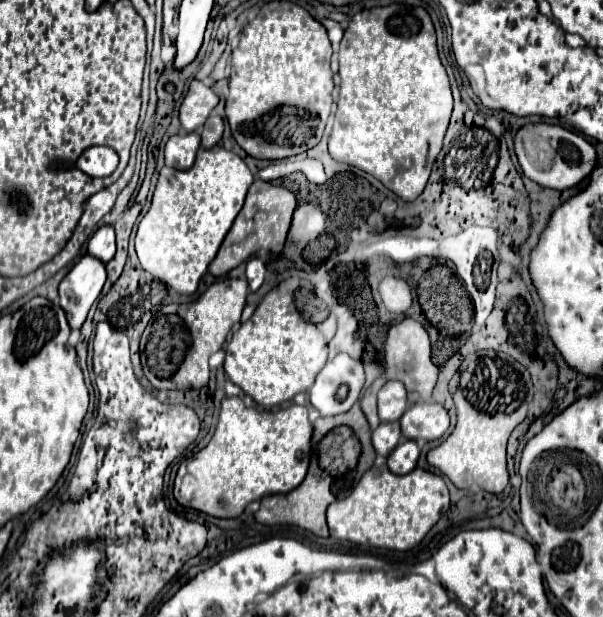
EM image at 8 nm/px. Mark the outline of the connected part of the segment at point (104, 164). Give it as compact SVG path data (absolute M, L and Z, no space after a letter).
M107 146L88 148L74 163L74 166L92 177L110 176L118 166L118 154Z

